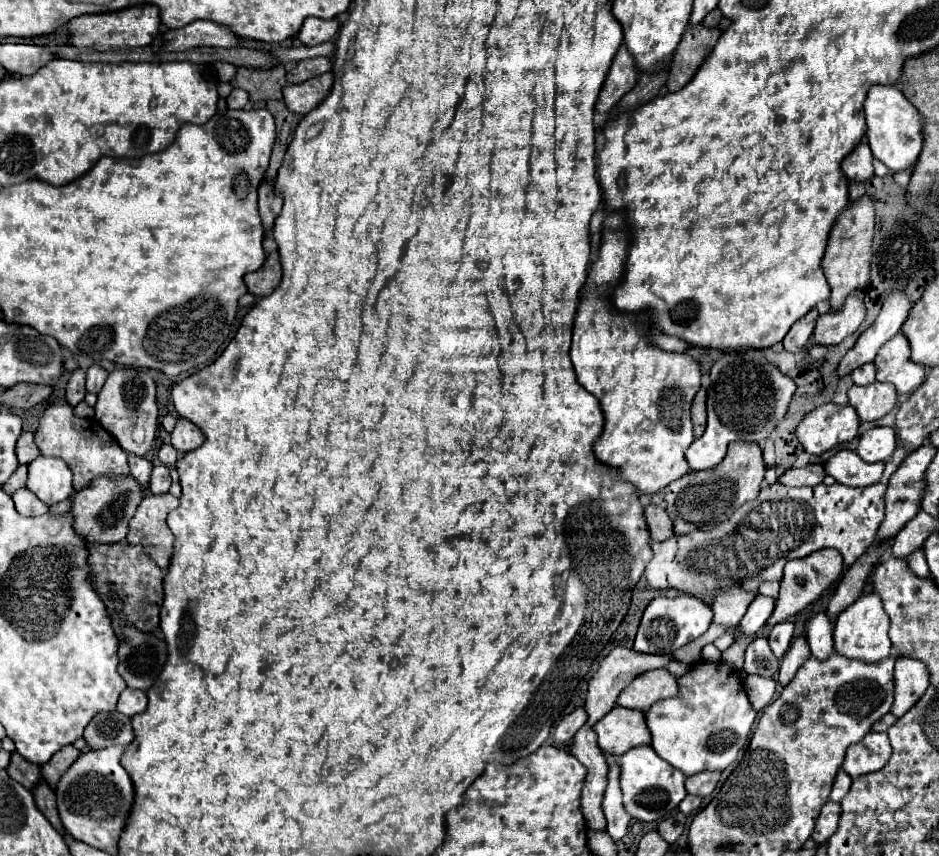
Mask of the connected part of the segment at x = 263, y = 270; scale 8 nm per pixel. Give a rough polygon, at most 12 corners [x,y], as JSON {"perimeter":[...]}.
{"perimeter":[[279,254],[245,276],[247,292],[261,298],[281,280]]}

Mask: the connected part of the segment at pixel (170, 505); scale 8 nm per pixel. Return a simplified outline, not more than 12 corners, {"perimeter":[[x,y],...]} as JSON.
{"perimeter":[[151,494],[129,520],[125,540],[141,544],[167,570],[175,536],[165,524],[179,506],[173,494]]}

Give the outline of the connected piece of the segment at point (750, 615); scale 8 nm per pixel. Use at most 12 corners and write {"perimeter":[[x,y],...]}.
{"perimeter":[[771,596],[753,598],[739,630],[745,636],[757,634],[771,616]]}

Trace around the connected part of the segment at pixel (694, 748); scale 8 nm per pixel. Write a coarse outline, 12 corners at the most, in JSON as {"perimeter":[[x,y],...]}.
{"perimeter":[[701,660],[645,712],[685,776],[725,770],[757,716],[741,674]]}

